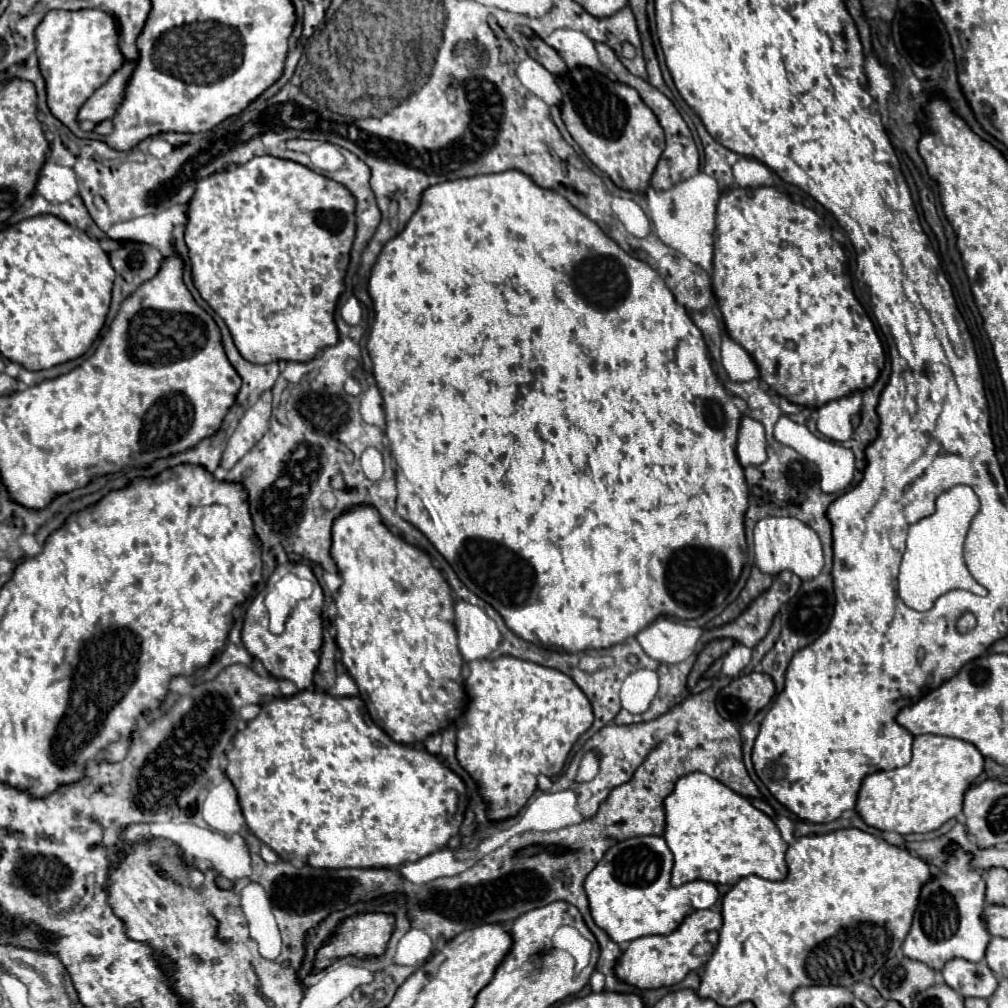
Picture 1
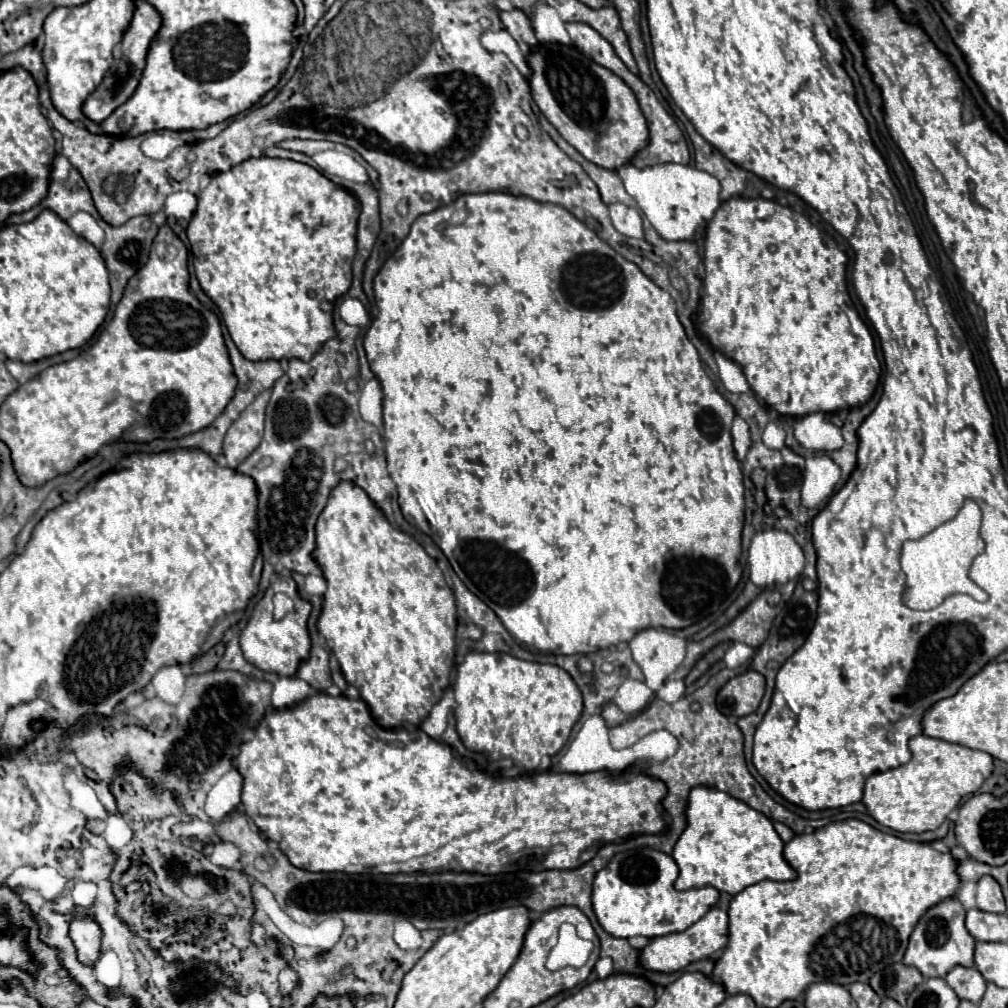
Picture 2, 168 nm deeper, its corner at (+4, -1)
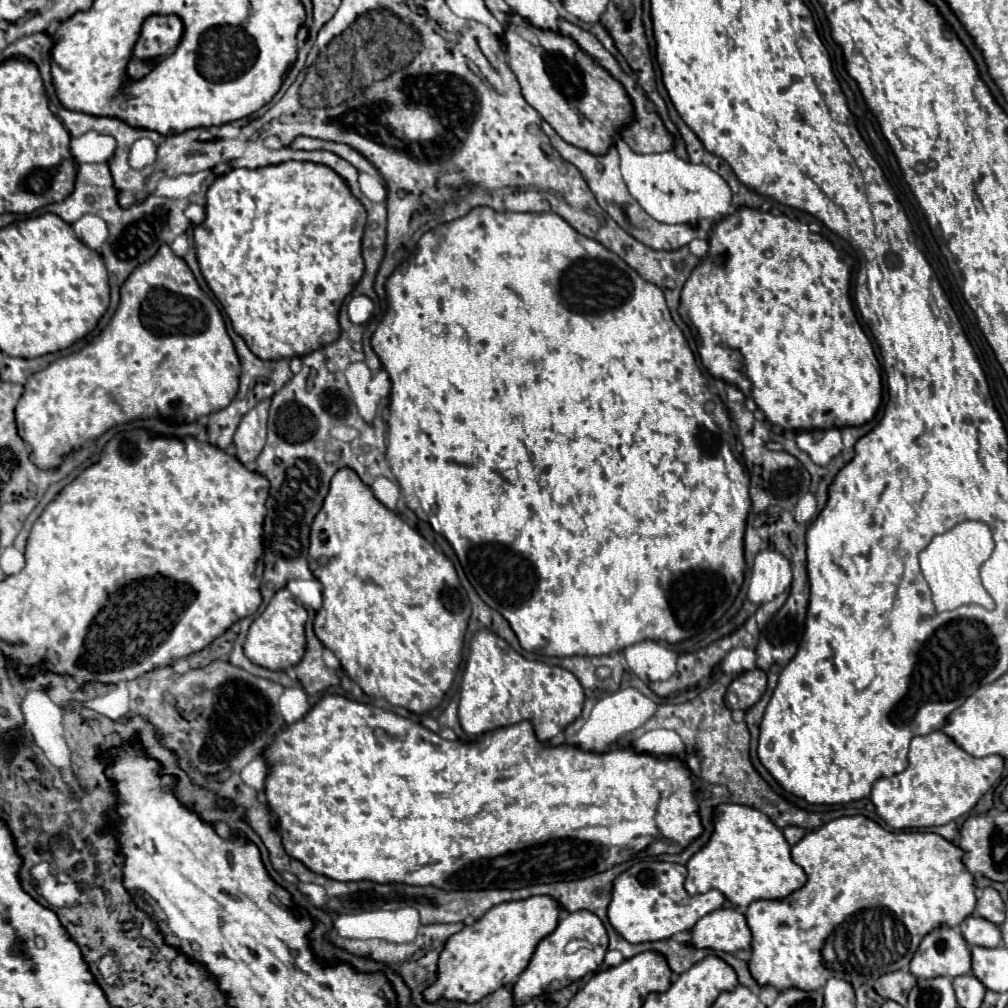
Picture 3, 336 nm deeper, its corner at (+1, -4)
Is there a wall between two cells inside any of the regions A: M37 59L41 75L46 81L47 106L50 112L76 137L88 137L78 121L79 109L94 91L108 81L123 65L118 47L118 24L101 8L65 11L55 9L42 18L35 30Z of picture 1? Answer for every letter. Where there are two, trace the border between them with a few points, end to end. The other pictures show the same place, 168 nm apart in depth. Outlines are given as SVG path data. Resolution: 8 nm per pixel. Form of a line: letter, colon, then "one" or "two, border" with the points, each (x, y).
A: one

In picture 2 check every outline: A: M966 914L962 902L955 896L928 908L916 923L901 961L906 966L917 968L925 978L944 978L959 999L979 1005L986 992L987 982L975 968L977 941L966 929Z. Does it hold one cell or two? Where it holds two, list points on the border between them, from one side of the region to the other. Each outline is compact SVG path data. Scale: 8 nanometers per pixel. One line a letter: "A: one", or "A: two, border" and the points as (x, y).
A: two, border (974, 967), (956, 965), (943, 977)

